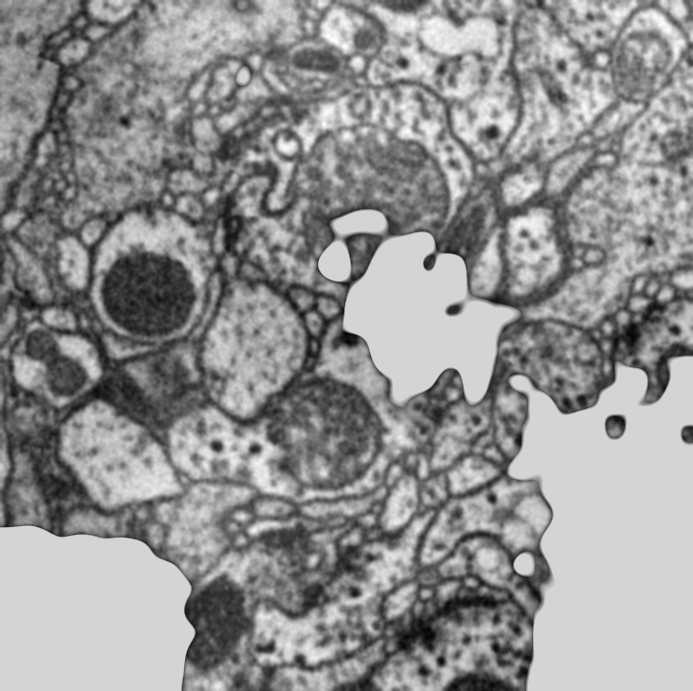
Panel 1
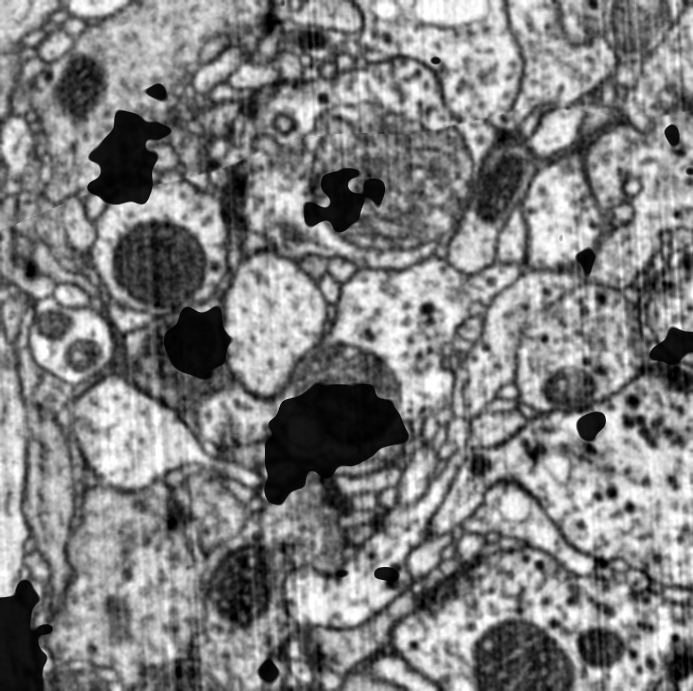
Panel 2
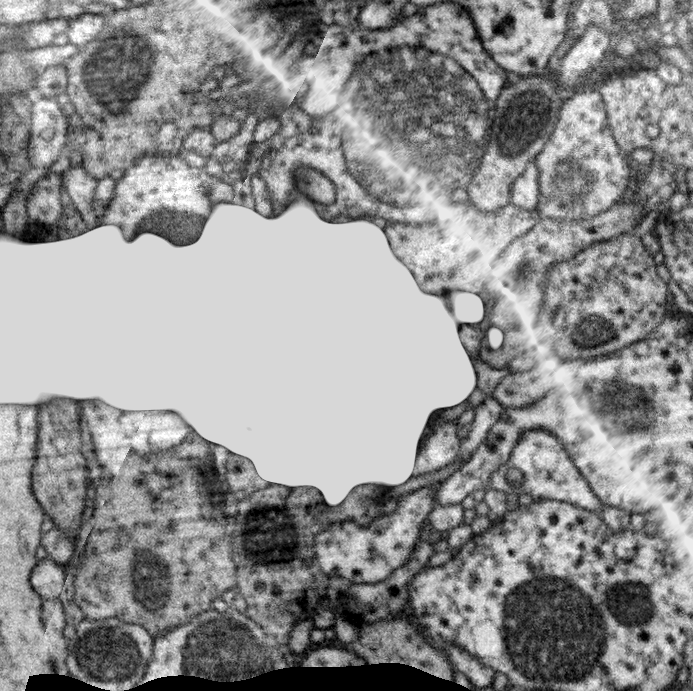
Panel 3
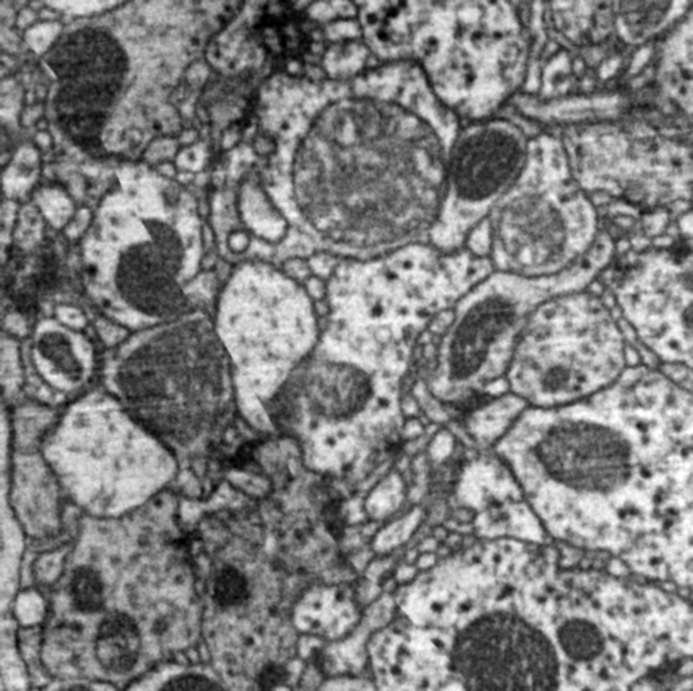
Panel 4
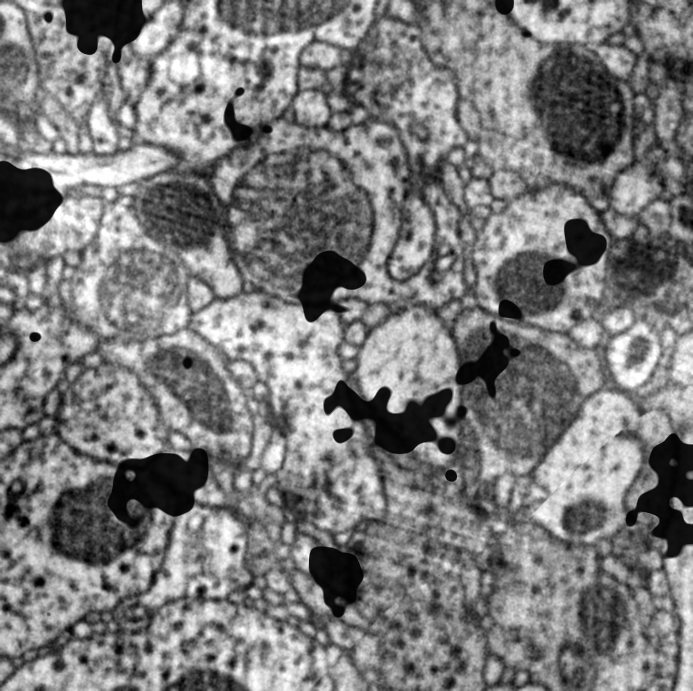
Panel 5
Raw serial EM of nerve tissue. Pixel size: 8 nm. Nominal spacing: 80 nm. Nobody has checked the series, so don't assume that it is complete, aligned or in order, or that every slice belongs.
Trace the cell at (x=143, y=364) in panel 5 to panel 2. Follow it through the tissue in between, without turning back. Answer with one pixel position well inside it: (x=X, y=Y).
(x=493, y=364)

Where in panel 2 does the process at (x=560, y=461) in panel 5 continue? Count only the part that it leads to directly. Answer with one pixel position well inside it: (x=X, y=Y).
(x=130, y=441)

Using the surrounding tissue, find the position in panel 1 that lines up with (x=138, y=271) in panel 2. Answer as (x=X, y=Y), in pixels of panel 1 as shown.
(x=126, y=299)

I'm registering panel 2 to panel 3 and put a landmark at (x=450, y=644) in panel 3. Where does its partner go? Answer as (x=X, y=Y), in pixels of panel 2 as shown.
(x=421, y=689)

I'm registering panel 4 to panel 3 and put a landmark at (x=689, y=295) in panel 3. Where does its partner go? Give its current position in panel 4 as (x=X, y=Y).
(x=649, y=341)

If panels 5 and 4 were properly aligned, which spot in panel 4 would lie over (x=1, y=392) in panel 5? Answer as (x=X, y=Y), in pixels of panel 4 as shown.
(x=679, y=322)

